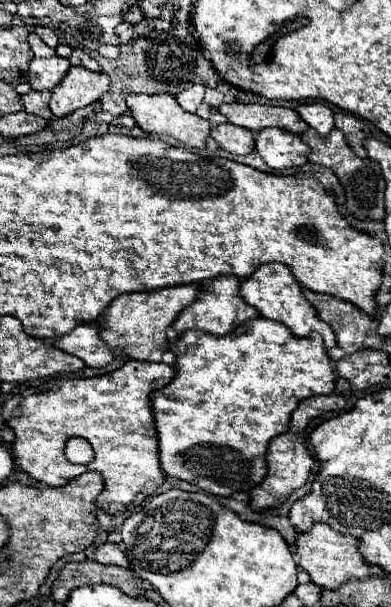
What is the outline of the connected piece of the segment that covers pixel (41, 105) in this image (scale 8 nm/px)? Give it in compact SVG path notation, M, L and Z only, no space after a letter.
M31 90L29 94L23 96L23 110L27 114L35 114L35 116L41 116L45 120L51 120L53 114L49 110L49 98L51 98L49 90L43 90L43 92Z

